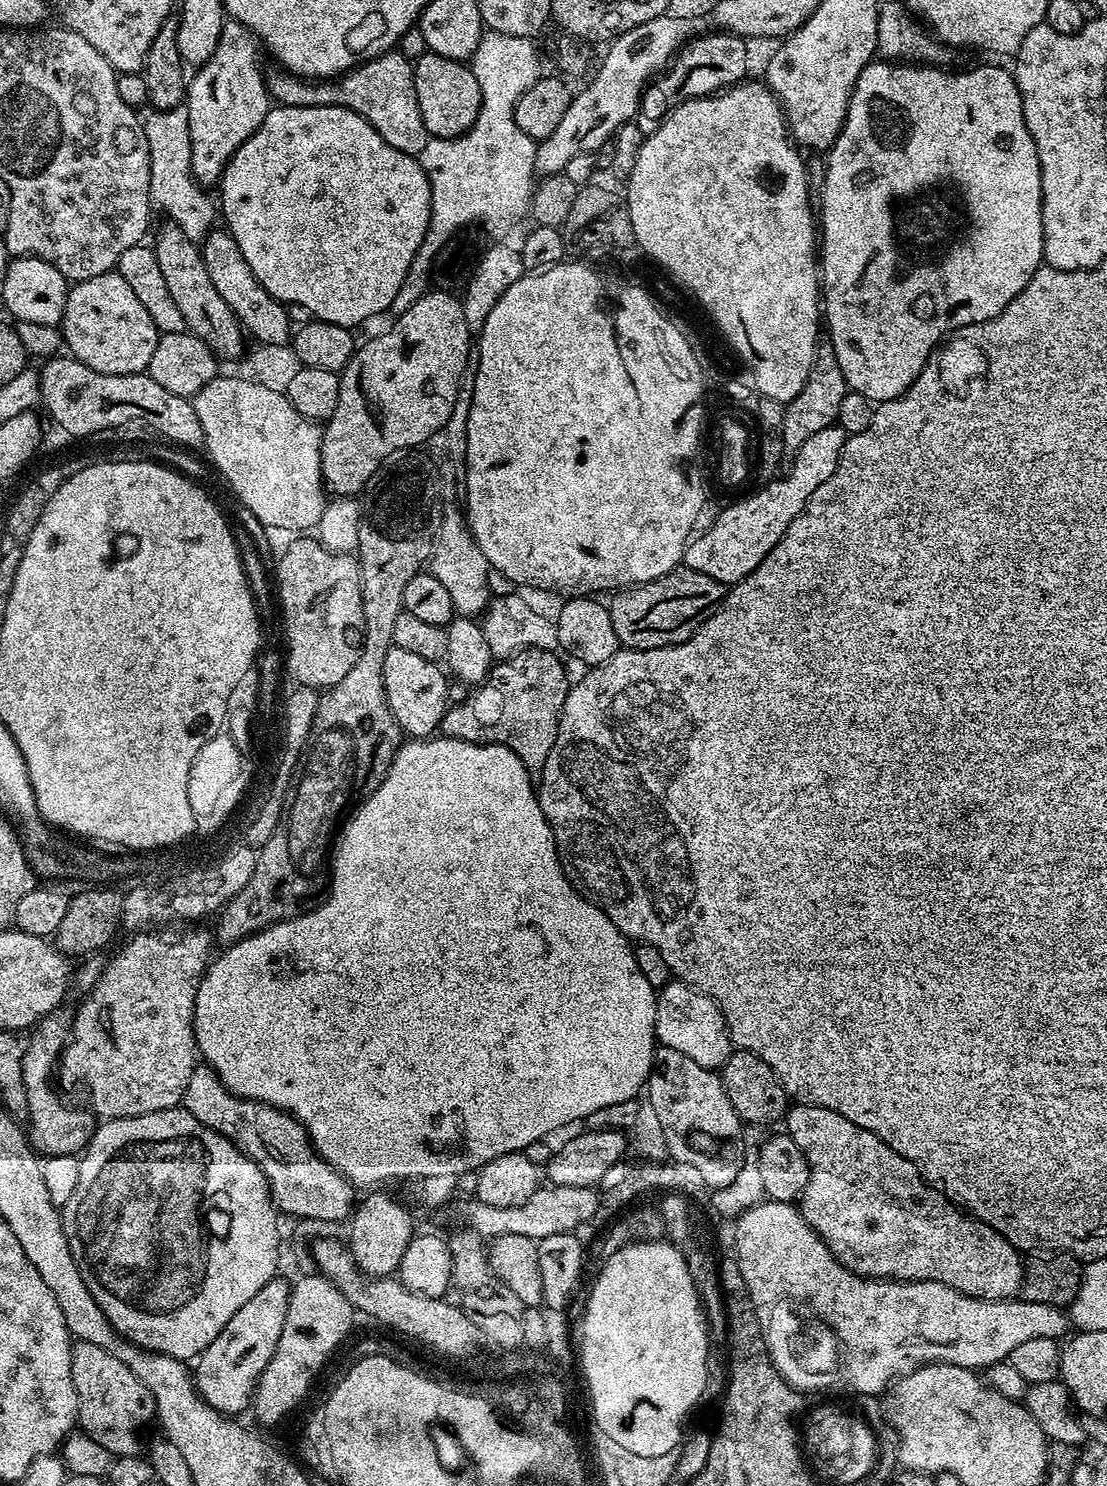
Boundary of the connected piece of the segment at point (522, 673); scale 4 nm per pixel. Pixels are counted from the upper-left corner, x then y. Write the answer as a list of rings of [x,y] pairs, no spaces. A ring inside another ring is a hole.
[[[527,648],[509,656],[507,660],[493,663],[487,680],[475,689],[469,700],[461,704],[453,703],[442,718],[439,731],[455,740],[465,740],[475,744],[497,744],[506,746],[518,754],[518,758],[529,770],[543,769],[546,758],[556,741],[558,722],[562,714],[562,706],[566,706],[566,698],[570,687],[568,672],[562,661],[556,657],[555,651],[547,648]]]

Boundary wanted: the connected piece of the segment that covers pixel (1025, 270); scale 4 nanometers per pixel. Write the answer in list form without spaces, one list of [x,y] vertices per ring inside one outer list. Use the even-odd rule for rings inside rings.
[[[873,62],[867,64],[858,78],[848,103],[848,113],[844,125],[836,140],[827,149],[828,169],[824,172],[824,193],[821,194],[821,204],[818,204],[818,224],[822,229],[822,243],[818,248],[818,267],[822,273],[822,316],[826,321],[826,336],[834,346],[834,354],[838,358],[838,366],[842,366],[842,374],[846,378],[849,389],[874,402],[893,400],[904,393],[918,378],[926,362],[937,351],[938,345],[949,334],[958,328],[965,328],[978,322],[993,320],[1030,282],[1030,278],[1044,264],[1044,231],[1042,230],[1042,170],[1038,162],[1038,150],[1034,146],[1034,138],[1030,138],[1030,130],[1026,128],[1026,118],[1022,110],[1022,94],[1016,85],[1016,78],[1007,67],[999,68],[996,64],[980,64],[969,72],[943,72],[940,66],[917,66],[912,62]]]

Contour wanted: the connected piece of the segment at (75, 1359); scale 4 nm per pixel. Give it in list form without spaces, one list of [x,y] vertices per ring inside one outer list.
[[[76,1340],[72,1346],[70,1374],[74,1378],[74,1390],[78,1394],[78,1424],[82,1431],[90,1438],[94,1438],[94,1442],[98,1442],[100,1446],[106,1446],[106,1450],[113,1458],[141,1455],[140,1435],[148,1423],[153,1423],[156,1415],[156,1403],[144,1383],[125,1364],[118,1362],[114,1354],[102,1350],[94,1342],[81,1340]]]

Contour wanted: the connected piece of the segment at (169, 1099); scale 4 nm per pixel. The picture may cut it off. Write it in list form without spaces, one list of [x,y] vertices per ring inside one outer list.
[[[188,926],[185,932],[140,930],[129,935],[132,937],[113,954],[112,961],[103,965],[96,983],[91,985],[89,992],[92,993],[81,1002],[76,1017],[70,1020],[70,1031],[63,1051],[66,1058],[59,1060],[68,1060],[68,1066],[72,1060],[72,1068],[74,1064],[82,1064],[88,1072],[94,1072],[94,1068],[98,1070],[102,1066],[112,1066],[112,1076],[120,1074],[118,1068],[128,1070],[128,1076],[134,1078],[136,1074],[138,1090],[144,1090],[144,1108],[157,1112],[177,1107],[183,1101],[190,1074],[198,1067],[194,1030],[196,995],[213,955],[213,933],[200,927],[204,926]]]

